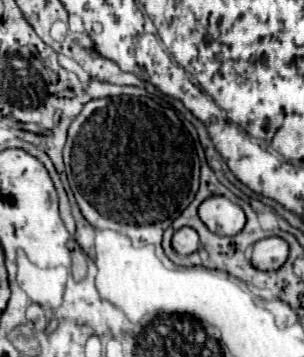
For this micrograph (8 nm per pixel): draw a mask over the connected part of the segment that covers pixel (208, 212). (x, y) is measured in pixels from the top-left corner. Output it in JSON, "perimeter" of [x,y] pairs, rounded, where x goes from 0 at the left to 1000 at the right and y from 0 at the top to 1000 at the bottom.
{"perimeter":[[[684,552],[651,580],[658,619],[711,658],[776,658],[803,641],[803,591],[743,552]]]}

